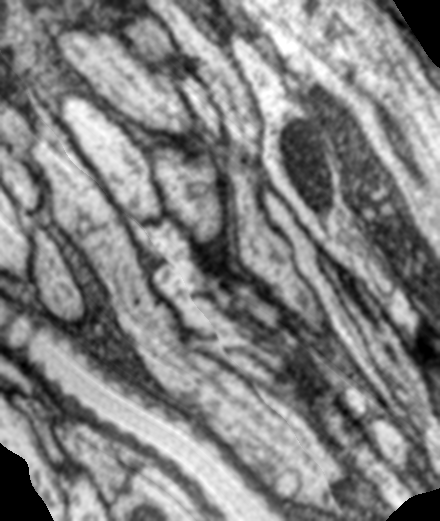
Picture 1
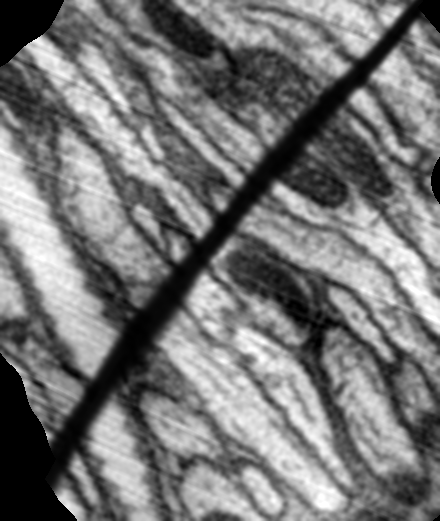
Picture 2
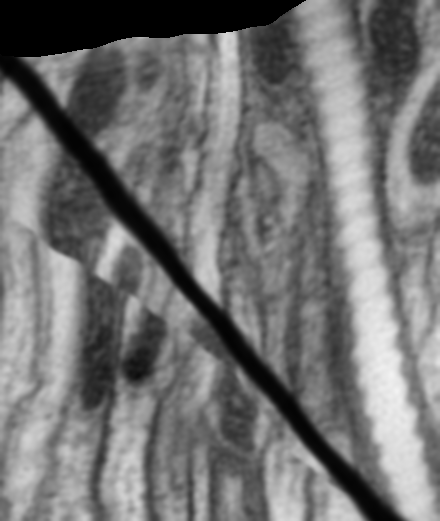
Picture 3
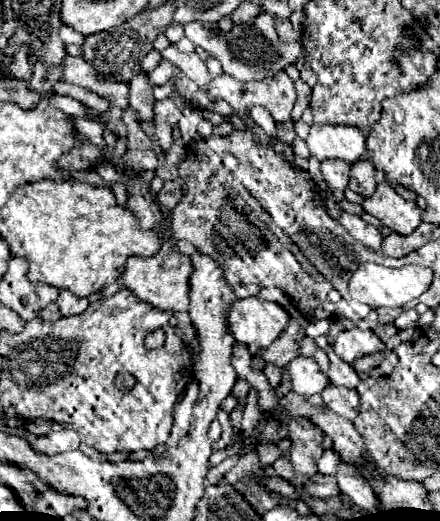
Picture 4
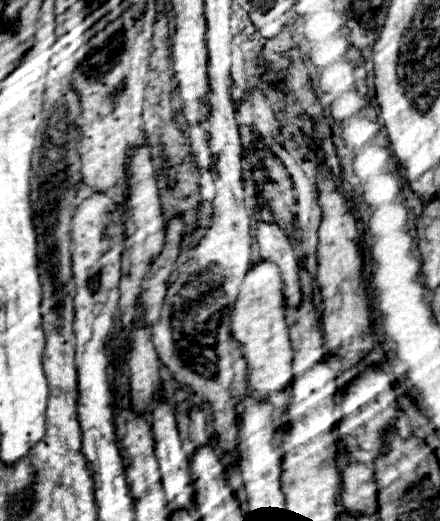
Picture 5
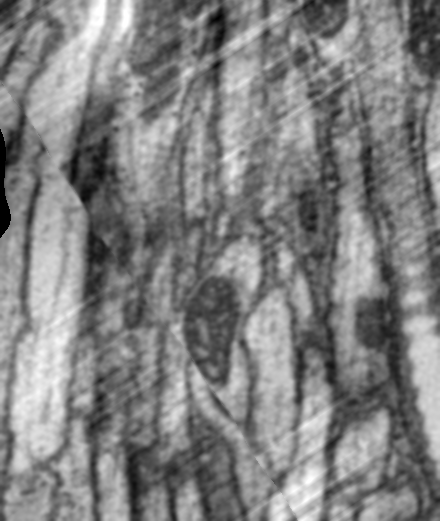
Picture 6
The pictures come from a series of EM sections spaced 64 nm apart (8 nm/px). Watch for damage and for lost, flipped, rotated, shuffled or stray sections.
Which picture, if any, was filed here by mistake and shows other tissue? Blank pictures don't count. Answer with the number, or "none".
4

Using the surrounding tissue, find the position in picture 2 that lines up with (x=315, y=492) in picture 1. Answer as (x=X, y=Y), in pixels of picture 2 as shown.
(x=61, y=156)

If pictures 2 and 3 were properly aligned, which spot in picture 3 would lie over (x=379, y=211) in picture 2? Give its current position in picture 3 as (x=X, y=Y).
(x=110, y=415)

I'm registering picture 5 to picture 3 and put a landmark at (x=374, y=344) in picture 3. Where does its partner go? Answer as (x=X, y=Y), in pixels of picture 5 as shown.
(x=395, y=277)

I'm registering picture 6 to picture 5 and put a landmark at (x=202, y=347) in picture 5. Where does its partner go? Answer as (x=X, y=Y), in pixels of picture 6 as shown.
(x=214, y=352)

